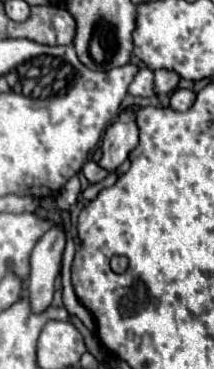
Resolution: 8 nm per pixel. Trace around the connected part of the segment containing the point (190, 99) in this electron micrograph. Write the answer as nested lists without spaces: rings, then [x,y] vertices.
[[[179,88],[179,90],[173,92],[169,106],[175,108],[175,110],[179,110],[179,112],[185,112],[185,110],[189,110],[193,106],[193,102],[195,102],[195,92]]]

